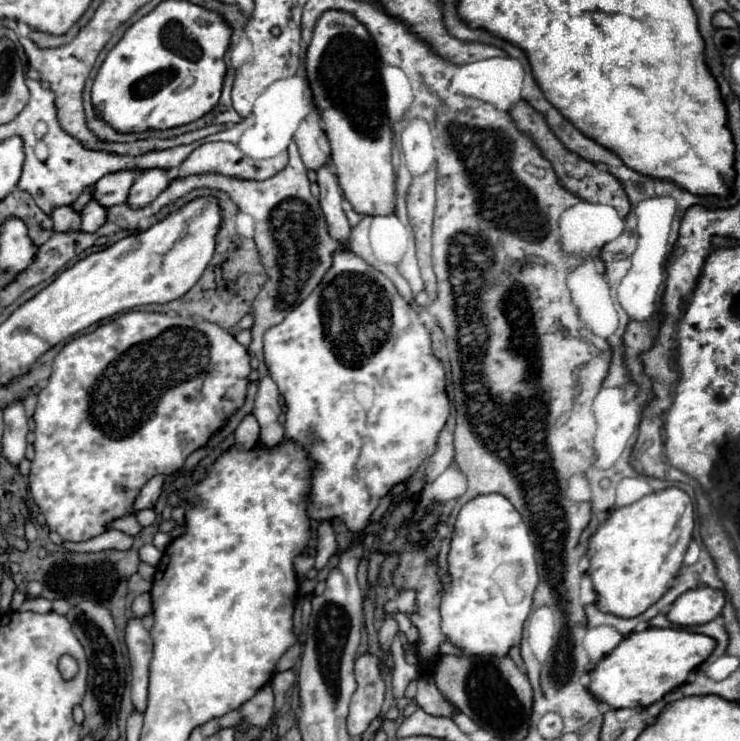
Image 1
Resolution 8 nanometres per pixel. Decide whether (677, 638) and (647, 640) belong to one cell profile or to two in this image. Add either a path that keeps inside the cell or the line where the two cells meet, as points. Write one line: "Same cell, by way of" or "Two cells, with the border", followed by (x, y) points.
Same cell, by way of (662, 639)

